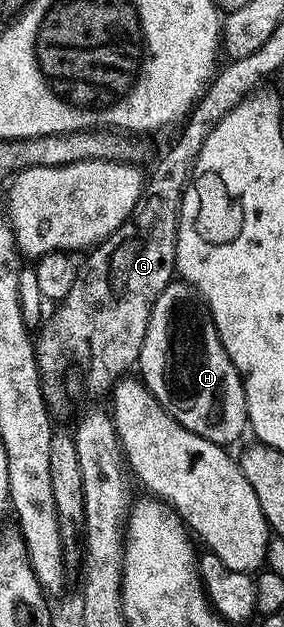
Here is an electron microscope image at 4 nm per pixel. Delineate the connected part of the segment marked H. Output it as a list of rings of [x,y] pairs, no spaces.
[[[183,281],[169,282],[154,304],[146,328],[146,340],[142,344],[138,363],[139,370],[141,374],[139,377],[148,387],[148,391],[159,400],[160,407],[190,432],[194,432],[214,444],[227,447],[228,442],[234,441],[249,425],[244,380],[234,368],[234,364],[218,336],[216,326],[212,323],[212,315],[202,305],[196,291]]]

